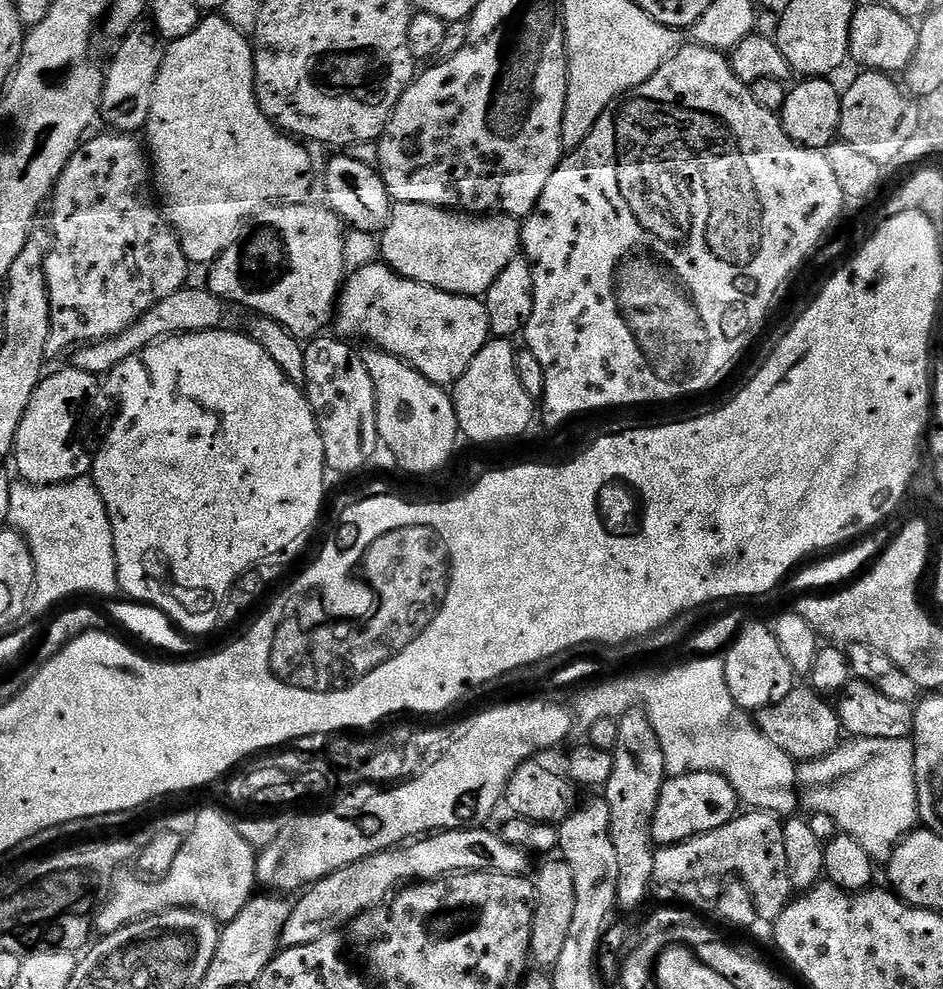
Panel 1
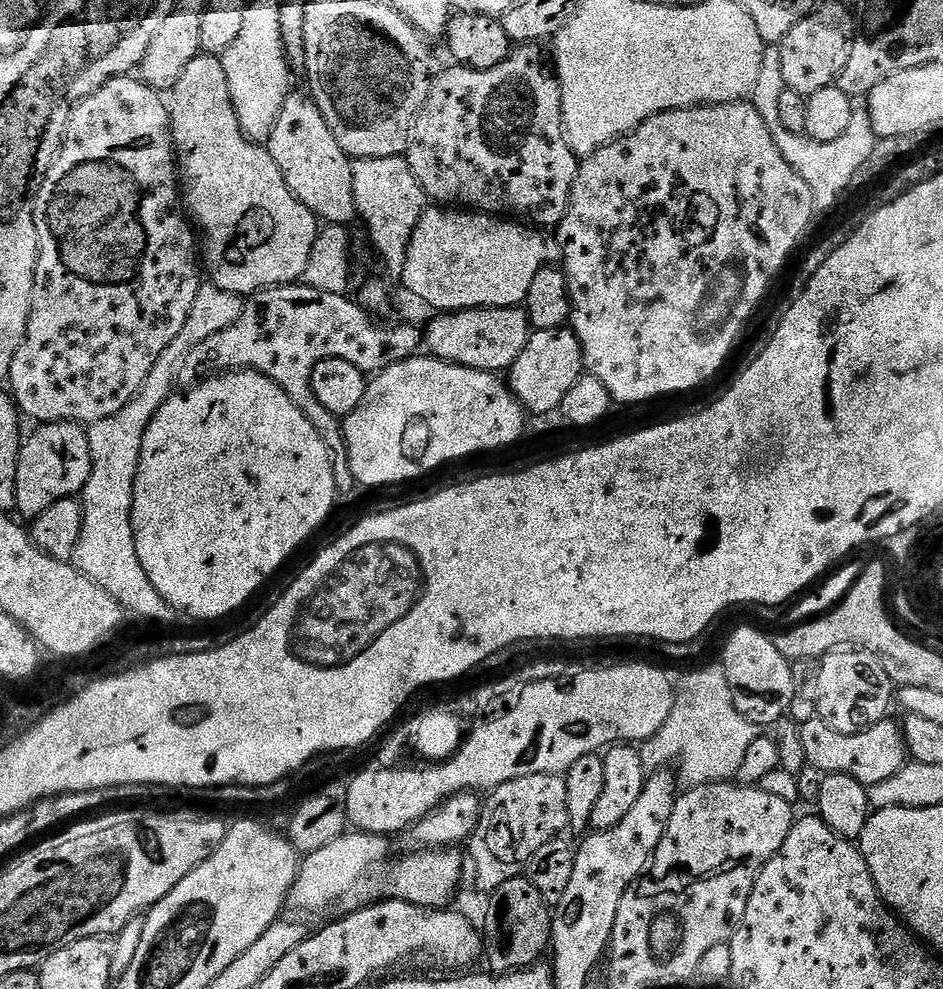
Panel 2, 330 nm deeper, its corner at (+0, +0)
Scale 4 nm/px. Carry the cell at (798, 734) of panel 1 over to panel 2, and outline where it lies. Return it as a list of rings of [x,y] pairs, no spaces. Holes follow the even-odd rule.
[[[817,718],[800,725],[800,733],[802,746],[806,749],[806,762],[810,766],[825,774],[850,774],[850,778],[866,786],[894,778],[910,756],[903,727],[897,722],[895,724],[892,718],[880,720],[858,734],[838,734],[838,730],[830,730],[826,722]]]

